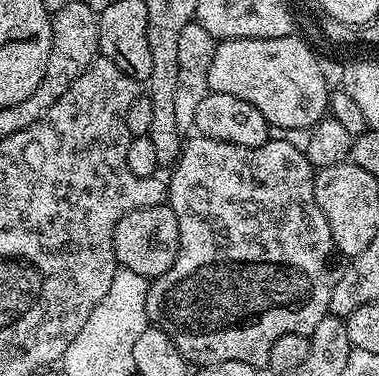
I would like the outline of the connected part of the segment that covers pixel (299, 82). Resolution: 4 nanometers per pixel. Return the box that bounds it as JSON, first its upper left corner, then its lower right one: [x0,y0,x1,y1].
[207,35,331,131]

